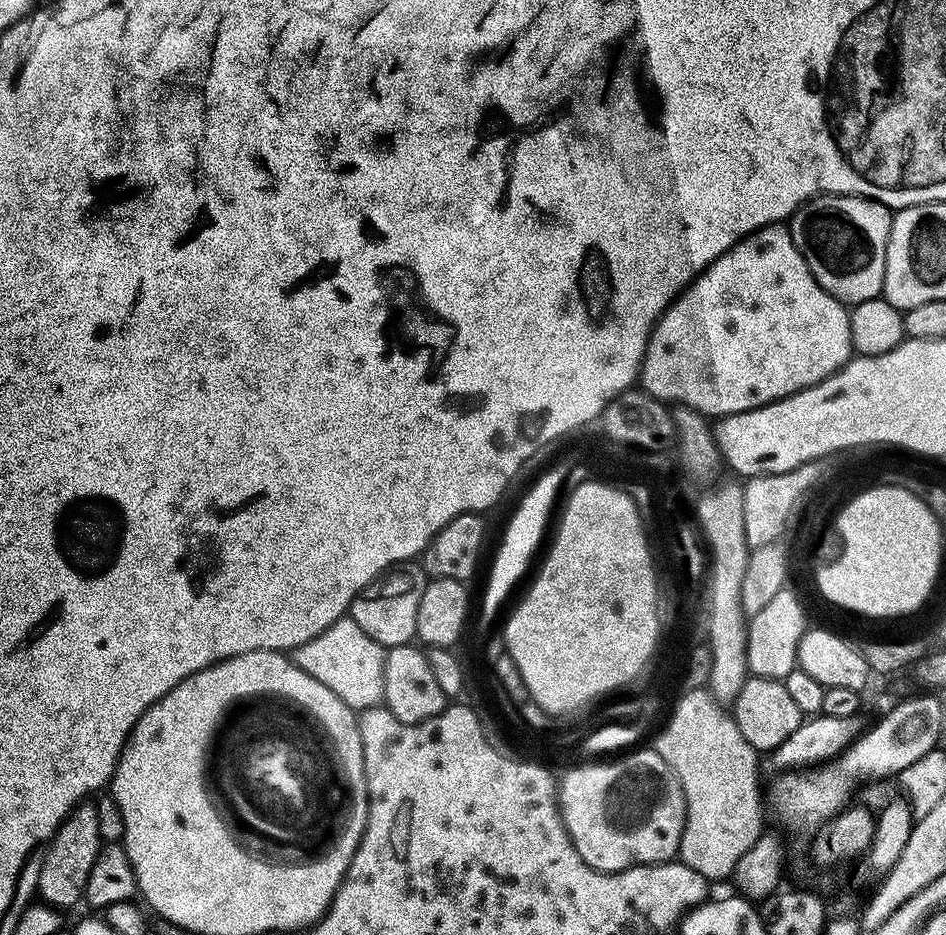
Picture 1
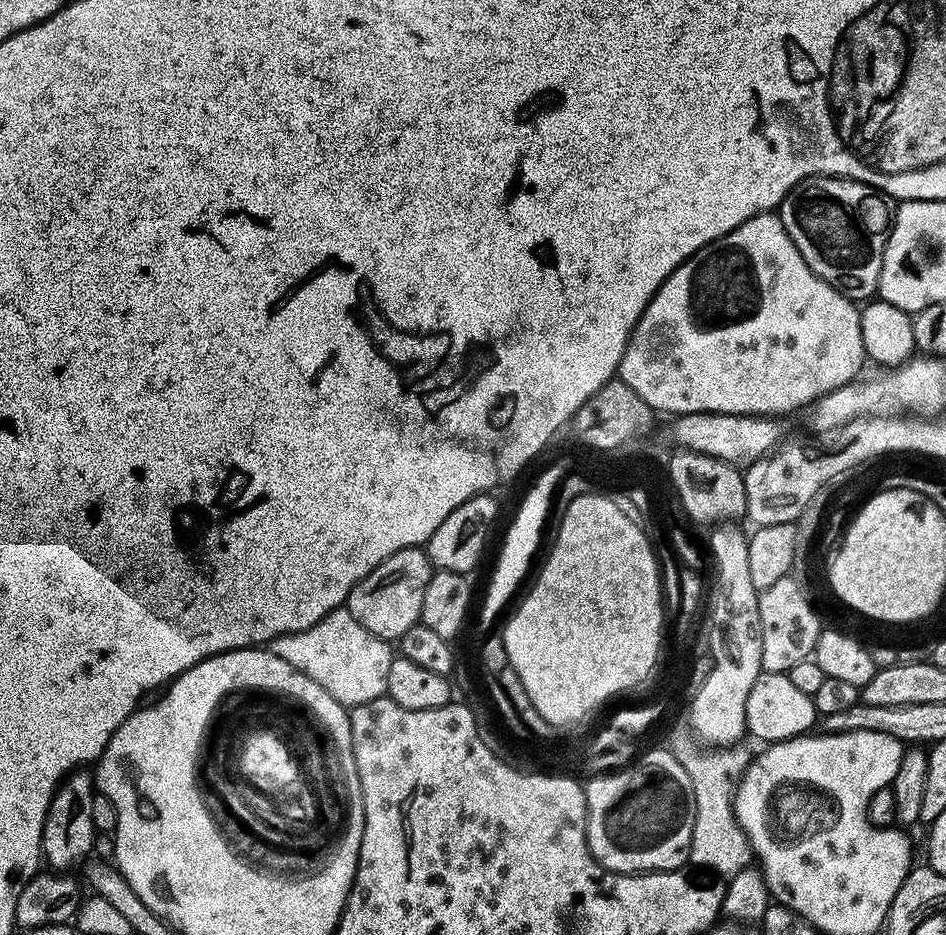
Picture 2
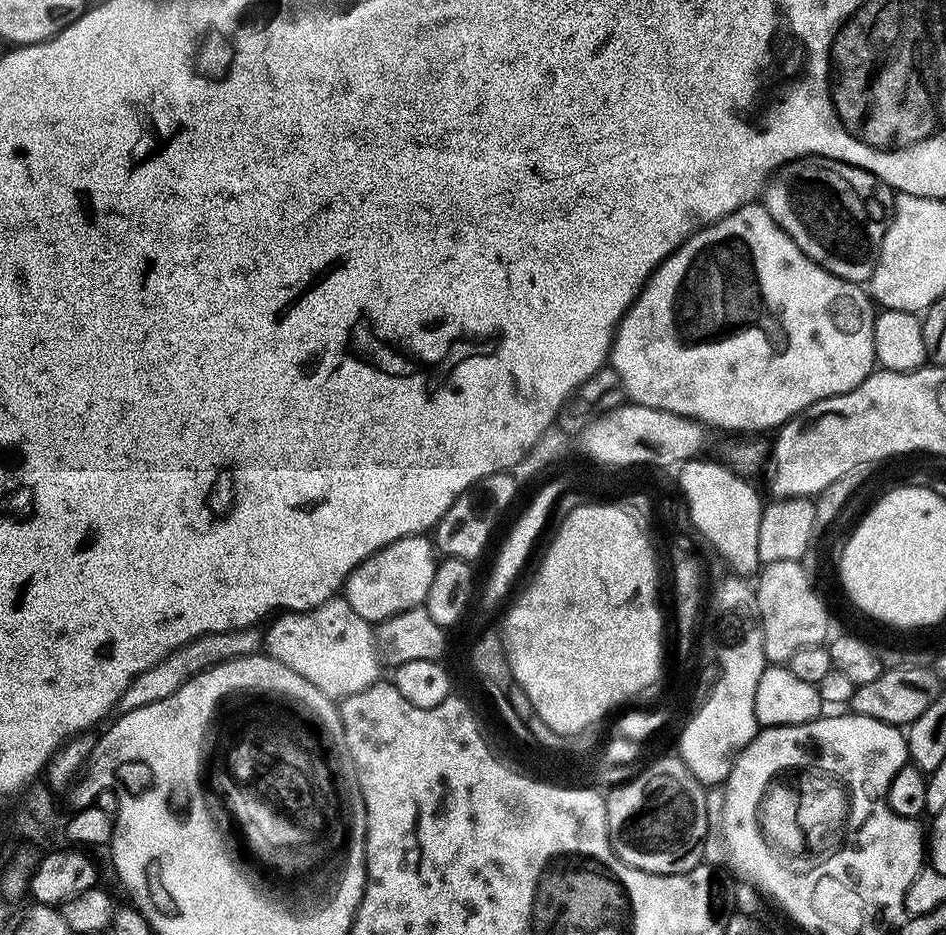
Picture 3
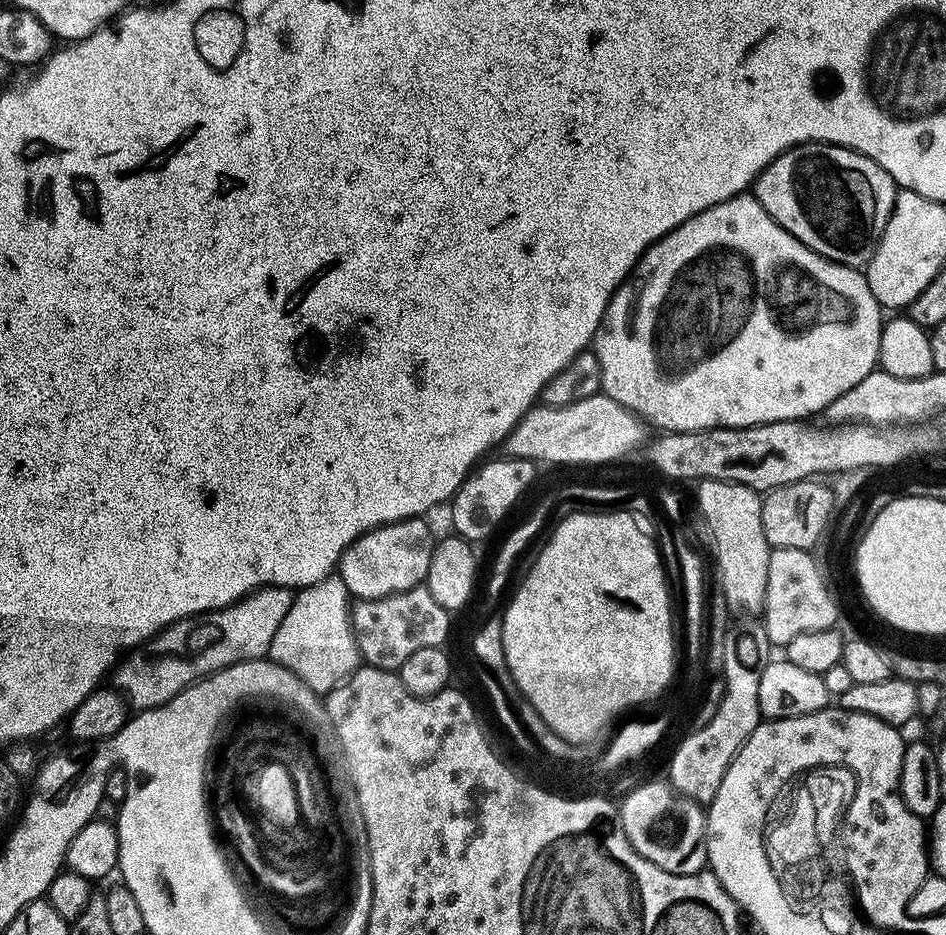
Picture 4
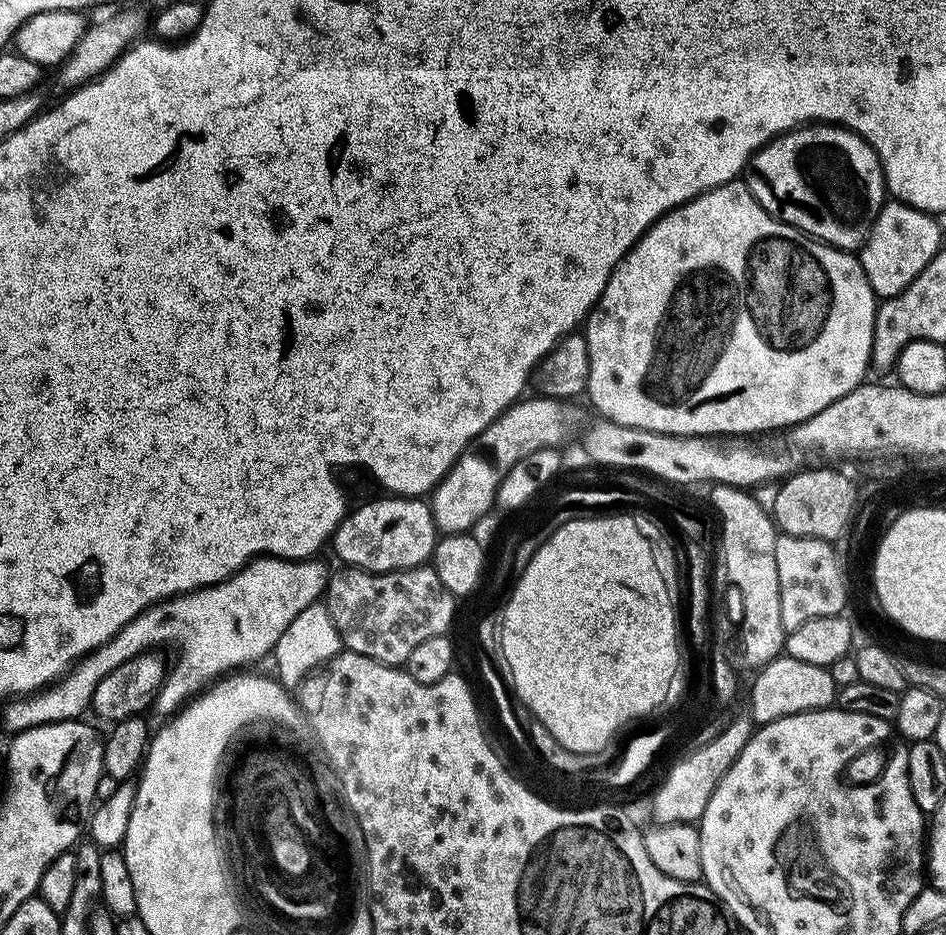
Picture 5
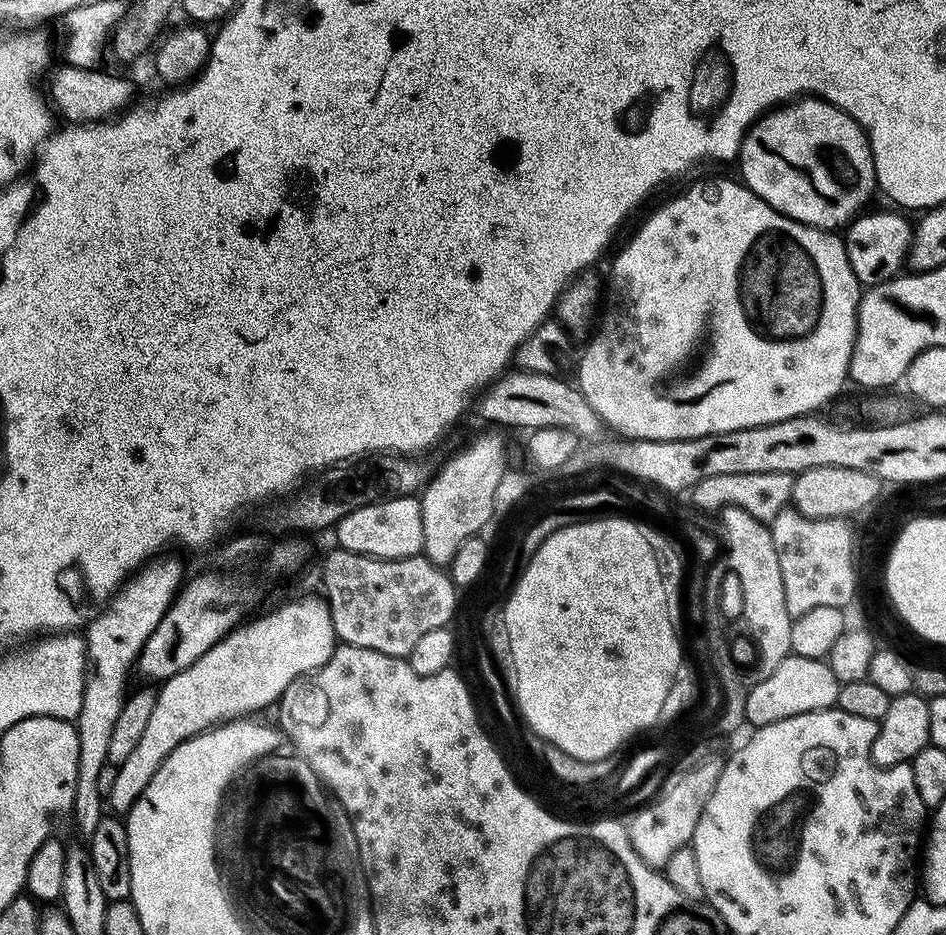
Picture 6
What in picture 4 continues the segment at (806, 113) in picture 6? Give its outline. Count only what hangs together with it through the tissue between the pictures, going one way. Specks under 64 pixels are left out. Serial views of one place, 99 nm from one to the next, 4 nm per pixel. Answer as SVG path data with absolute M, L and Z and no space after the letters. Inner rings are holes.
M800 144L797 148L792 148L788 152L783 152L781 156L774 158L774 162L770 162L762 169L760 175L756 177L754 185L756 201L766 209L772 220L777 220L787 232L794 234L794 238L798 238L798 242L810 246L810 250L822 254L827 260L833 260L839 264L845 264L851 268L861 270L867 269L868 263L874 258L876 247L880 241L880 235L886 230L886 222L894 210L897 191L898 186L892 181L890 174L886 174L886 170L882 170L882 166L878 166L878 162L874 162L854 150L843 148L842 146L834 146L833 144Z

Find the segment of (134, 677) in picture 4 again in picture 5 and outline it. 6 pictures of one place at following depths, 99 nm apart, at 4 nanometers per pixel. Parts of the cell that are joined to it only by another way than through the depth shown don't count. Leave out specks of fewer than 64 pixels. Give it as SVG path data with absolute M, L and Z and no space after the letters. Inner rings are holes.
M261 556L220 584L213 584L210 588L199 588L196 592L185 592L172 597L171 600L161 600L160 603L153 604L142 615L135 616L114 639L88 653L76 667L70 669L55 684L33 695L5 703L3 705L5 730L8 734L15 734L34 726L81 719L85 715L83 712L89 711L98 682L102 682L102 678L106 678L110 670L118 670L122 662L130 662L130 658L141 656L143 652L165 650L164 648L173 648L176 651L176 661L173 664L171 661L164 684L152 700L151 711L164 716L160 718L171 717L180 711L186 701L201 690L207 689L217 678L233 670L243 669L240 668L243 664L252 664L275 649L278 638L286 634L286 626L290 626L290 622L294 622L294 618L298 618L298 614L302 614L306 606L317 603L325 595L330 579L330 568L327 568L322 561L320 558L279 560L276 556Z

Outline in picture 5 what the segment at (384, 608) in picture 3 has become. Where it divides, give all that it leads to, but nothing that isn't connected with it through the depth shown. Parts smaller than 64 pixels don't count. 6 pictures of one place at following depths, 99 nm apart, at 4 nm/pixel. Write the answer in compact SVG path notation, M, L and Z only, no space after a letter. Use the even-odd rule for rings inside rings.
M410 496L383 497L385 500L372 500L361 508L353 507L344 521L332 535L330 548L336 551L341 565L350 568L361 568L364 572L401 572L407 568L419 568L433 559L433 552L438 543L436 519L432 513L432 505L427 499Z

